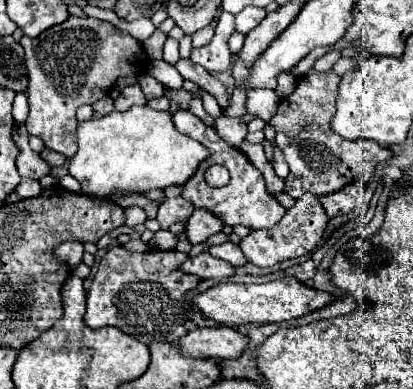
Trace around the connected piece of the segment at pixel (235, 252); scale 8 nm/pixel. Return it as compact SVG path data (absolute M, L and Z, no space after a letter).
M227 241L227 243L223 243L223 245L209 247L209 249L207 249L207 253L211 253L211 255L213 255L213 257L217 257L217 259L223 259L223 261L231 263L233 267L239 267L239 265L245 265L245 263L247 263L247 259L243 257L243 253L241 253L239 245L231 243L231 241Z

